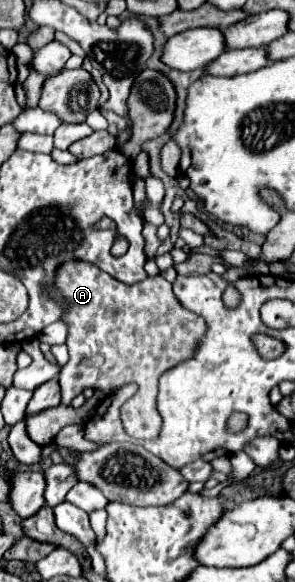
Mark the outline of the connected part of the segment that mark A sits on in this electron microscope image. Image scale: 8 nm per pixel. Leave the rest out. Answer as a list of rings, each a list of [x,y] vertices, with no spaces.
[[[66,261],[62,267],[56,269],[56,275],[50,283],[44,285],[50,297],[56,303],[62,303],[64,313],[62,321],[68,325],[68,337],[66,347],[70,353],[70,361],[60,371],[60,389],[62,389],[62,405],[70,405],[76,395],[82,393],[84,387],[98,387],[96,379],[104,379],[104,393],[112,393],[122,383],[138,383],[138,393],[124,403],[124,411],[120,413],[124,429],[128,435],[136,435],[142,439],[152,439],[160,431],[160,415],[154,407],[156,399],[156,383],[160,373],[164,373],[168,367],[174,367],[174,363],[180,363],[188,359],[198,343],[198,339],[204,335],[206,327],[200,317],[196,317],[192,311],[188,313],[184,307],[180,307],[178,299],[172,293],[172,283],[168,283],[164,277],[156,275],[150,279],[144,279],[138,285],[124,285],[110,277],[106,271],[96,267],[88,261]]]

